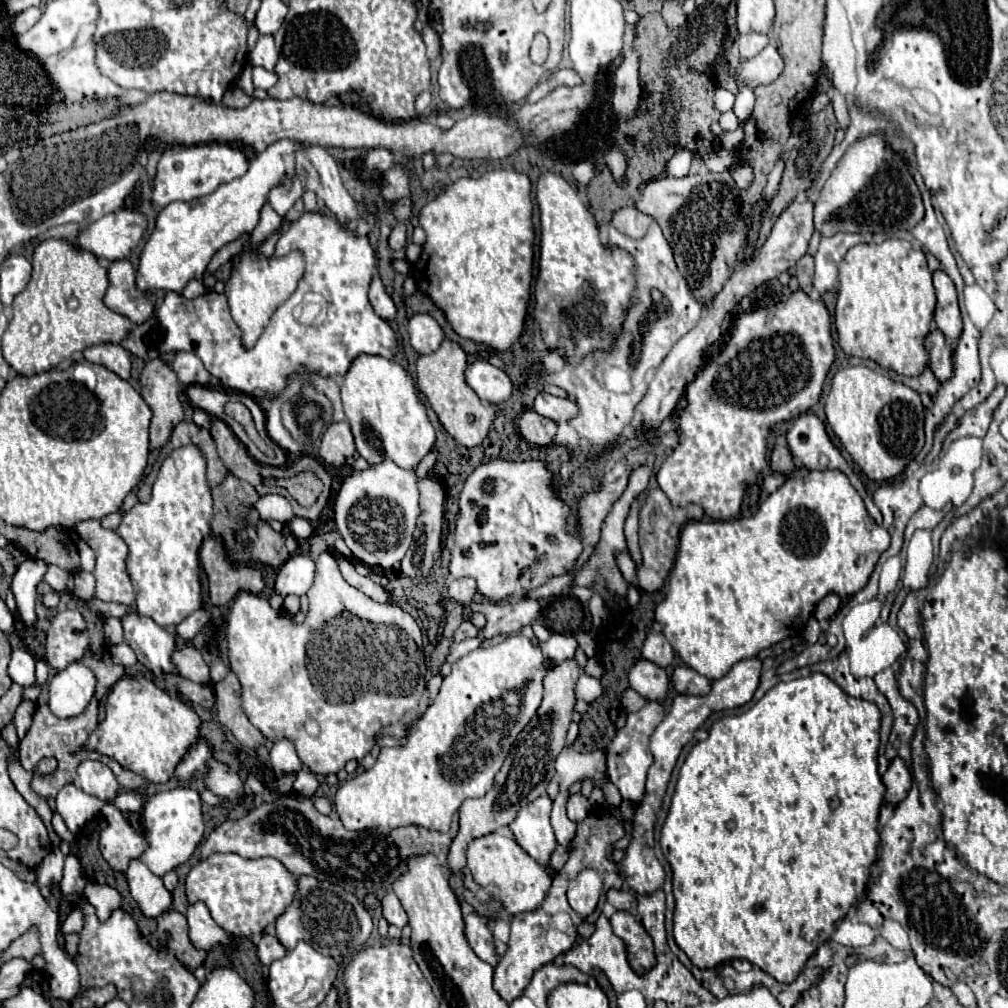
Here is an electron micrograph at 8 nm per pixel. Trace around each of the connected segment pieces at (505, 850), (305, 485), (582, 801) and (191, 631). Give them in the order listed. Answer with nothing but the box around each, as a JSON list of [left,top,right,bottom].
[[466,831,552,915],[264,473,322,507],[566,793,590,823],[177,608,208,642]]

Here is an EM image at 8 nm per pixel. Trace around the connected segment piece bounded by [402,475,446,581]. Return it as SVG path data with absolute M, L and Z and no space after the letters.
M426 475L422 479L418 479L418 491L420 491L420 517L416 523L416 531L414 531L414 541L412 547L408 547L404 559L402 559L402 571L412 577L414 581L418 581L420 577L428 579L430 577L430 569L434 563L434 553L436 549L440 549L440 541L442 541L442 519L444 519L444 503L446 503L446 489L442 485L442 481L438 481L432 475Z

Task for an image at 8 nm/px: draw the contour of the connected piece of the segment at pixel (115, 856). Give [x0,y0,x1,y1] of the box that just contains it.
[100,803,146,872]

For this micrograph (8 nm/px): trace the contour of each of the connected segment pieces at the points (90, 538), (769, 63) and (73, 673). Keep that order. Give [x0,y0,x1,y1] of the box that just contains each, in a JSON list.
[[74,519,136,603],[736,43,784,89],[48,661,94,717]]

